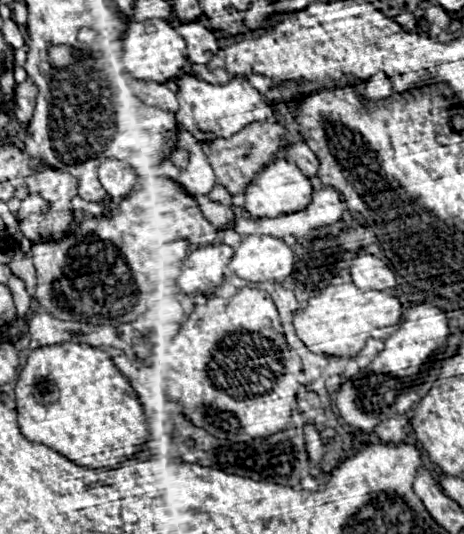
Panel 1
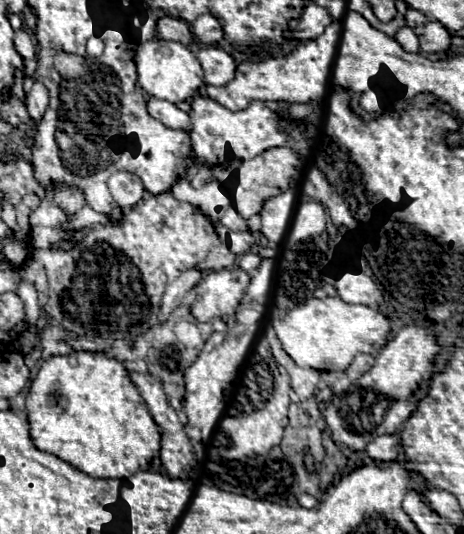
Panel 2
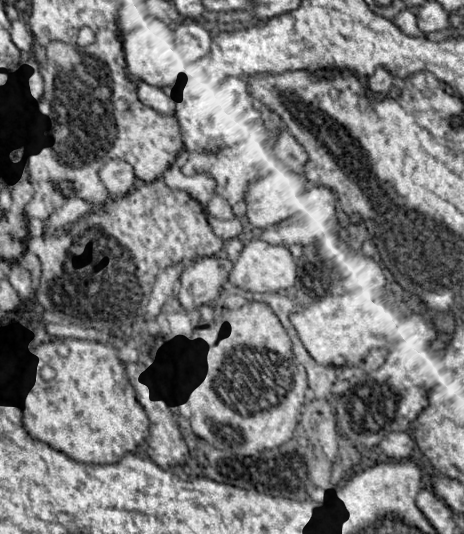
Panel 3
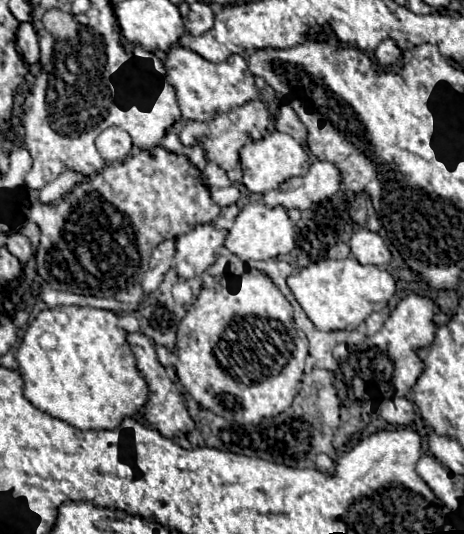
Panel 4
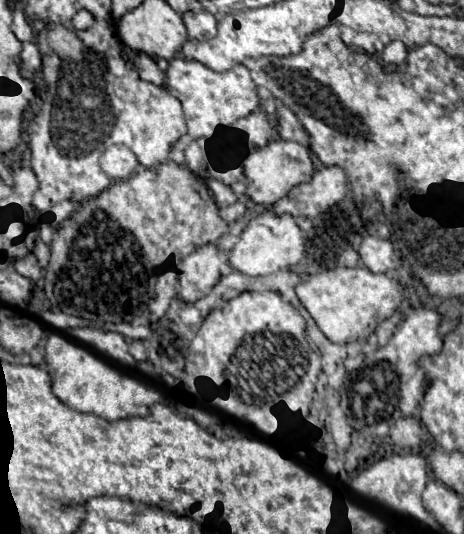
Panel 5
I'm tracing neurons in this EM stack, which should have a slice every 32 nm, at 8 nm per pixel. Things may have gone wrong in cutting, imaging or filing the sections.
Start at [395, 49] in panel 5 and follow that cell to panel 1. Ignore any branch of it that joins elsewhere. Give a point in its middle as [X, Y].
[378, 88]

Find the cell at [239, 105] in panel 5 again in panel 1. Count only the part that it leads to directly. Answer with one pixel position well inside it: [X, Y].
[211, 113]

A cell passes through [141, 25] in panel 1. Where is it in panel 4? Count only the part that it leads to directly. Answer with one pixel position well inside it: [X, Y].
[148, 19]

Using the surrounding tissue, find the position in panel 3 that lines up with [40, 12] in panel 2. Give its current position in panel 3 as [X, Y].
[34, 2]

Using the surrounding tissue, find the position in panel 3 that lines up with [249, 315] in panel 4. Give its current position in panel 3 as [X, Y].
[250, 348]

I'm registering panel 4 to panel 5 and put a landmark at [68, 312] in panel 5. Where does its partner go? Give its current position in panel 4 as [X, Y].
[59, 289]

